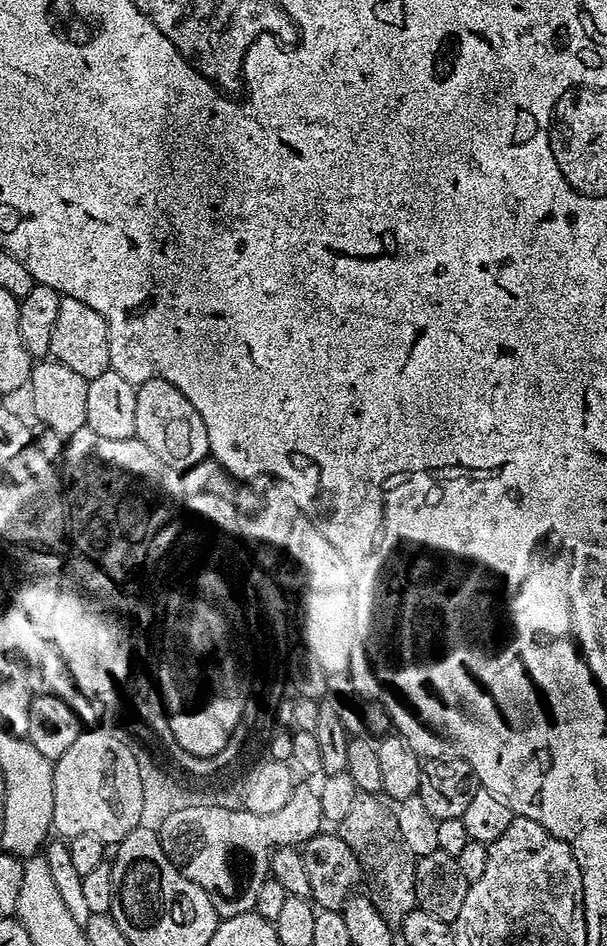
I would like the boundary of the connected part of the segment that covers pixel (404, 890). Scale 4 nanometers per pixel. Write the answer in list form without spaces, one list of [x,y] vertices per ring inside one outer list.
[[[358,794],[350,806],[346,818],[338,825],[338,834],[354,850],[361,869],[372,879],[376,892],[371,897],[382,918],[391,926],[398,926],[416,907],[416,860],[402,851],[402,834],[398,834],[398,818],[395,811],[379,795]]]

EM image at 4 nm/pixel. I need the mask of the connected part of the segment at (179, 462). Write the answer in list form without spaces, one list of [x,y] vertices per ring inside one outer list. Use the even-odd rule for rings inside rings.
[[[147,380],[136,388],[134,426],[135,439],[141,440],[162,462],[175,468],[189,468],[209,455],[208,431],[198,410],[194,410],[188,399],[165,380]]]

